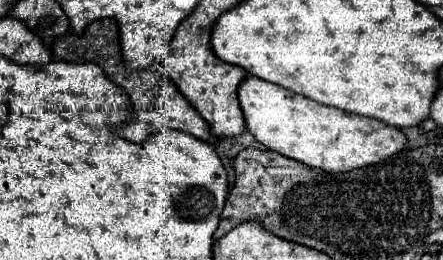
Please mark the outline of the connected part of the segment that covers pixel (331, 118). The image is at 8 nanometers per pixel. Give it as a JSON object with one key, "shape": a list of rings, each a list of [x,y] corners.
{"shape":[[[252,75],[244,77],[240,83],[238,99],[248,131],[264,147],[316,169],[332,173],[360,169],[392,157],[394,153],[402,151],[406,143],[406,137],[396,127],[362,115],[338,111],[334,107],[324,107],[304,95],[286,91],[280,85]]]}

